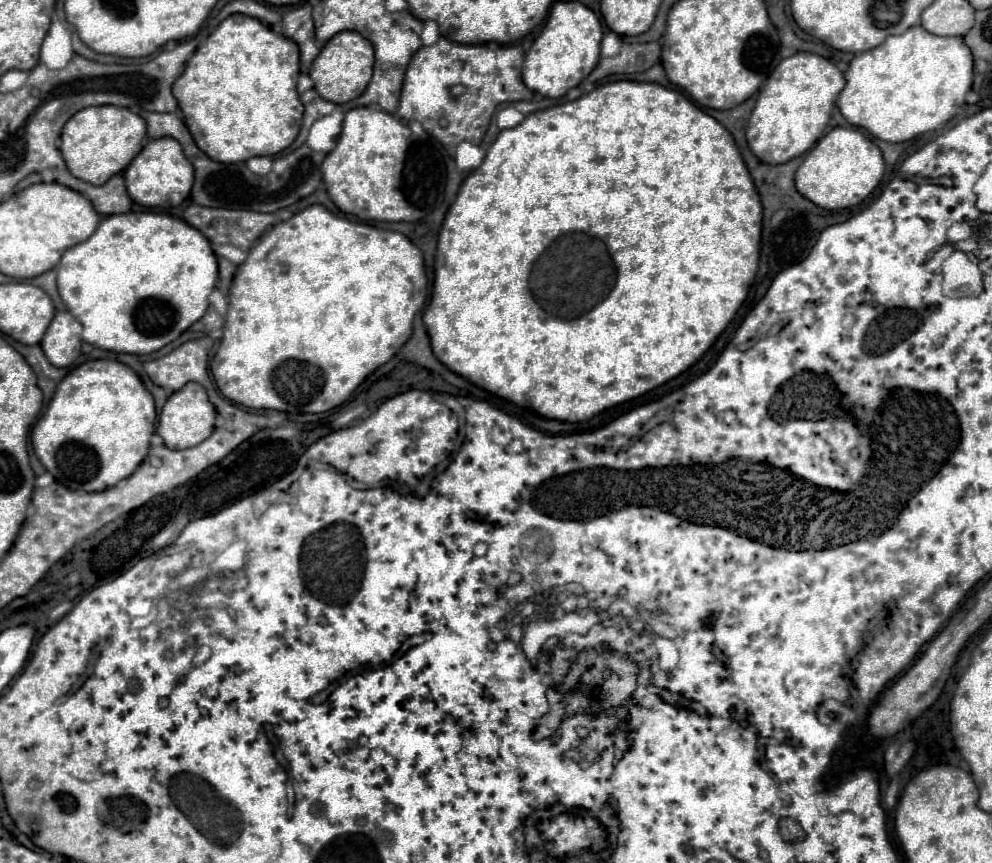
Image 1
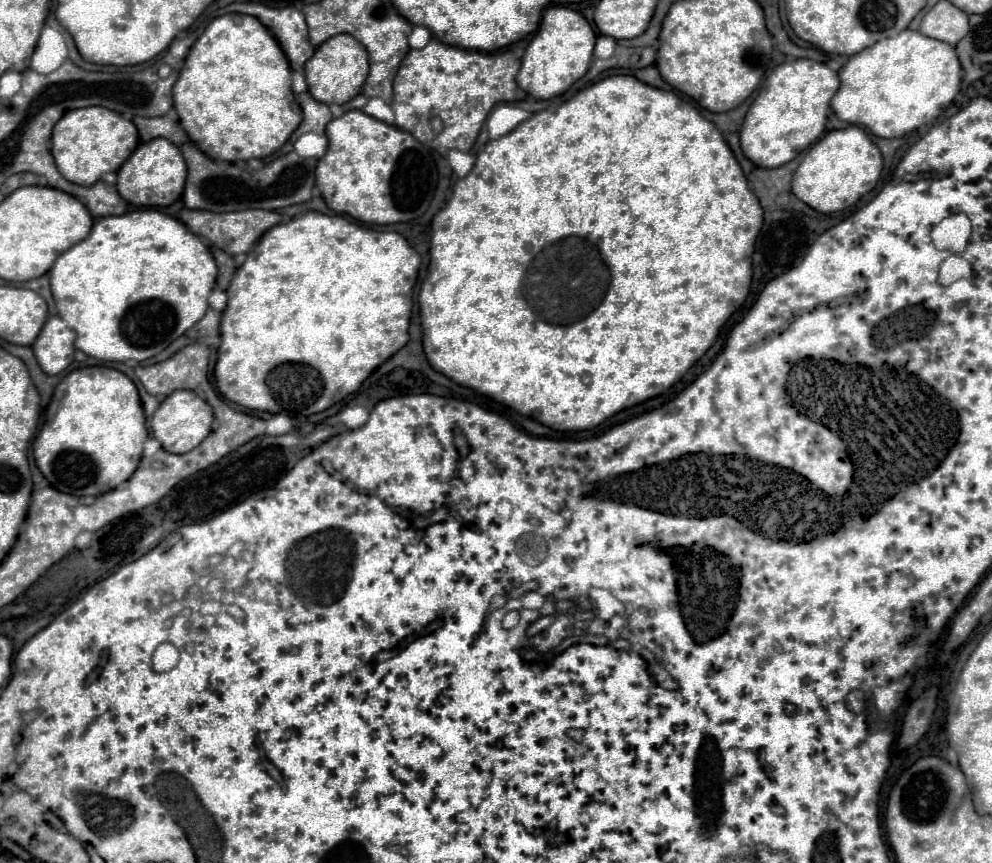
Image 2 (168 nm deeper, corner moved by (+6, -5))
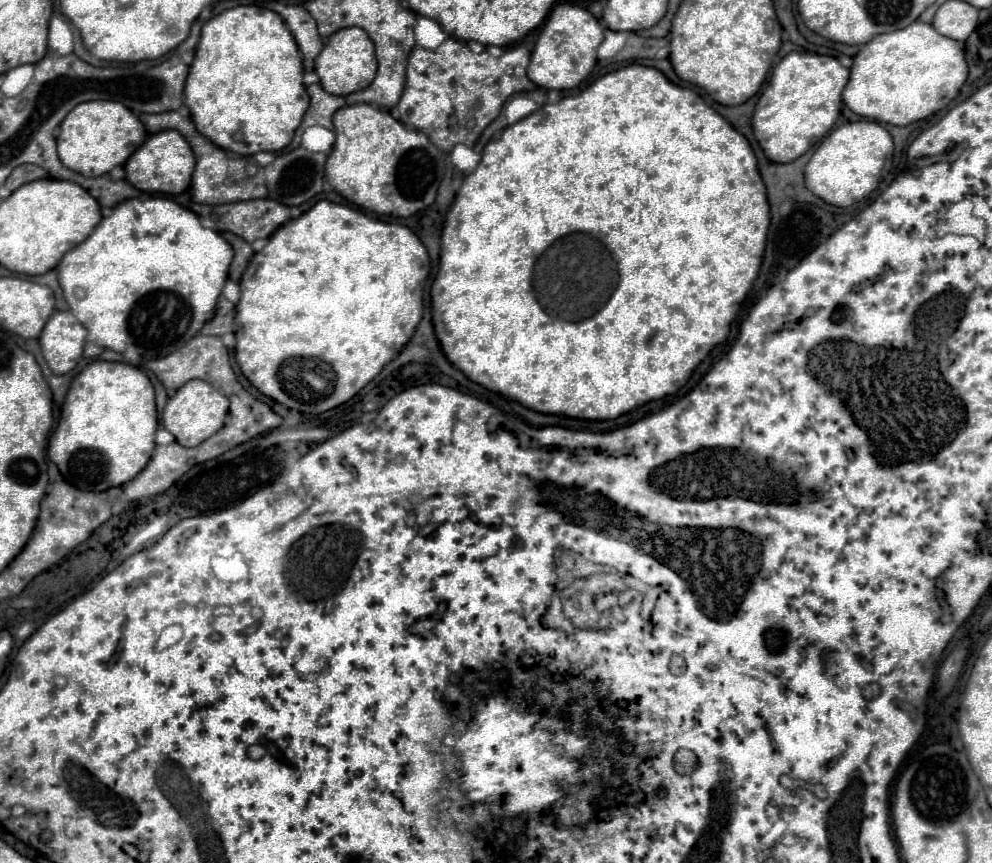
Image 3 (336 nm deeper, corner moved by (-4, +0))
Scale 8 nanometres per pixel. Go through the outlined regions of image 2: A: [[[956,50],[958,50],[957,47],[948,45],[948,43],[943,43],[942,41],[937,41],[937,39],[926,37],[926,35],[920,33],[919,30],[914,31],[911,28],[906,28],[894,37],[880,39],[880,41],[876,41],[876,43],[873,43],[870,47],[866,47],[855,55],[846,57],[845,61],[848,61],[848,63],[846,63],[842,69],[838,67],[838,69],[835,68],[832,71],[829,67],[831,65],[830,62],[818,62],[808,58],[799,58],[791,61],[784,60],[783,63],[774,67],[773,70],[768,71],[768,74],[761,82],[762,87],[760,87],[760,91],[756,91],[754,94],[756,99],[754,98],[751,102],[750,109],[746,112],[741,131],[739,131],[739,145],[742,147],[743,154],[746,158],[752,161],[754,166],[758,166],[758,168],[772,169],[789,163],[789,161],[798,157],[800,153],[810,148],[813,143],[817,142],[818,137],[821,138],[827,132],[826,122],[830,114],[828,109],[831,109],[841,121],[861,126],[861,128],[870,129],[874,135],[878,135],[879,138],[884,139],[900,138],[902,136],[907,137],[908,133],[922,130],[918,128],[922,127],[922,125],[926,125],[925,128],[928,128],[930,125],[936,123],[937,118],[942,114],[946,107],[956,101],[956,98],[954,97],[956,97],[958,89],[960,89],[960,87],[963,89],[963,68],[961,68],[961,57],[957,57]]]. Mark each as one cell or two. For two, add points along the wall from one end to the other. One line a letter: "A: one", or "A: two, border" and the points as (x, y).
A: two, border (838, 69), (837, 75), (840, 83), (830, 99), (831, 108)

